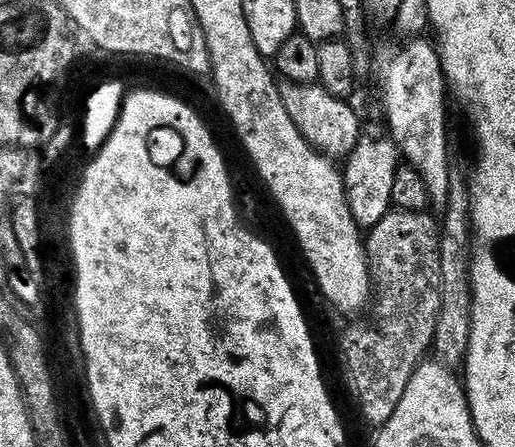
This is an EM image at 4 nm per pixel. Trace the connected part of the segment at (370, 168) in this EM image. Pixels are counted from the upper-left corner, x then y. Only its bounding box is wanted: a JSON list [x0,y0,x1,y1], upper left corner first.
[341,135,401,230]

